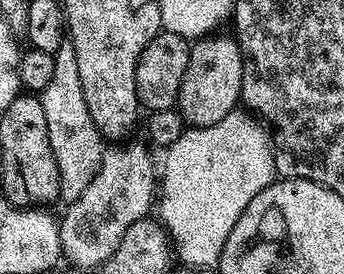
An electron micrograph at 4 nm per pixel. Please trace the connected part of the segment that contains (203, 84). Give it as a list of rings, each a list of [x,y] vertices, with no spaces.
[[[232,34],[216,35],[201,36],[188,49],[186,74],[182,74],[176,108],[182,114],[185,125],[193,128],[205,128],[214,126],[214,122],[222,122],[222,118],[237,111],[241,103],[244,55],[240,53],[240,42]]]

